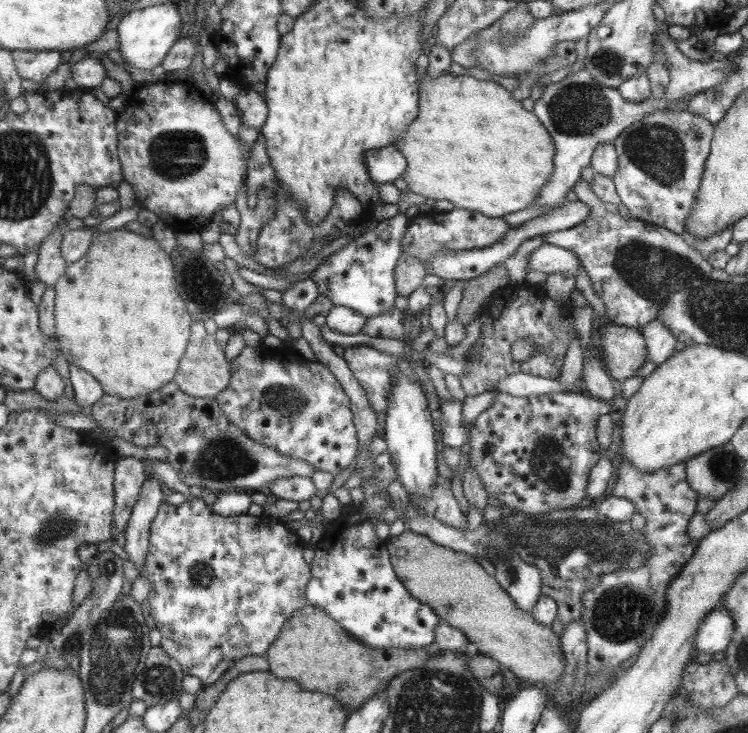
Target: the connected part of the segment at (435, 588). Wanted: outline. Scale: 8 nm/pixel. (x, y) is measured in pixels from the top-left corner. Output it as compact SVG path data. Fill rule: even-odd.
M403 530L397 537L388 537L385 546L392 556L392 568L396 576L402 581L421 604L429 605L440 621L445 621L449 626L460 630L468 642L475 645L479 654L496 660L502 669L510 670L520 681L529 685L551 688L561 680L564 672L565 660L561 649L560 639L551 631L550 626L539 624L531 615L525 612L512 601L512 597L496 584L496 580L485 573L474 557L464 552L453 552L433 544L421 534Z

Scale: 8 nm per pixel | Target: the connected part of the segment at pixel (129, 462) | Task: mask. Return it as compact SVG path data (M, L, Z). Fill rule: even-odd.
M121 457L113 468L113 488L115 489L115 506L111 510L113 538L125 530L126 522L135 504L139 489L146 480L143 463L133 457Z

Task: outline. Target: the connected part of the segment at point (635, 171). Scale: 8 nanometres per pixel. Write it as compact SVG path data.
M663 108L633 122L612 140L617 159L612 181L616 198L627 208L629 217L682 235L684 220L696 203L714 130L702 116Z

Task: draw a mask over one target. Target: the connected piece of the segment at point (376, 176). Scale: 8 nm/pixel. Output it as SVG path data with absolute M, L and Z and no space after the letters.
M395 143L365 152L368 176L377 183L392 182L403 175L407 161L395 148Z

